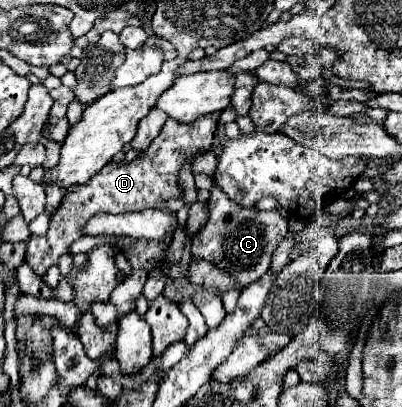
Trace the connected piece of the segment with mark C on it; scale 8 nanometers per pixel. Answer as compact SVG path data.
M217 185L211 187L211 197L207 205L209 221L201 229L201 233L192 237L191 255L215 263L221 271L225 271L243 285L261 279L261 275L265 275L269 269L273 251L287 235L287 219L283 219L277 211L257 211L239 207L231 203L223 195L223 191L219 191Z

